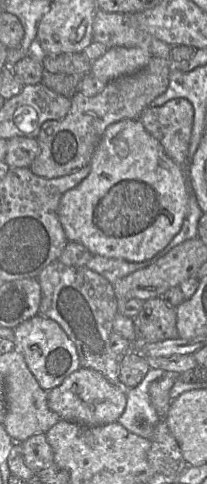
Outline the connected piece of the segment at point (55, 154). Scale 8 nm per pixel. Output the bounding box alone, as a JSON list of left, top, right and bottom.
[28,56,173,179]

